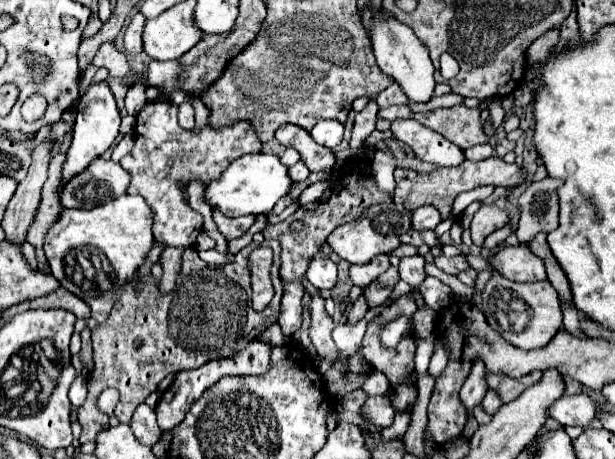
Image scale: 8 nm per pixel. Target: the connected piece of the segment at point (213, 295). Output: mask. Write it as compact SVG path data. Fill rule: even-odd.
M277 240L269 241L273 248L273 266L271 266L271 282L275 288L275 296L263 312L255 312L251 308L251 282L247 256L255 248L255 244L245 246L233 262L223 266L205 264L195 248L187 248L183 252L181 276L177 282L177 290L163 294L157 288L157 278L135 276L125 284L123 294L113 306L113 312L103 324L97 324L91 330L93 340L93 358L95 368L87 382L87 400L77 410L77 420L83 428L81 442L91 442L93 436L105 428L109 422L107 414L97 408L99 394L113 386L119 390L119 402L115 406L115 416L119 422L129 422L129 416L135 408L155 392L157 384L181 370L199 368L213 358L231 358L239 350L243 350L243 340L249 344L253 338L261 336L267 326L277 322L279 304L281 304L281 278L279 278L279 254L281 246Z

